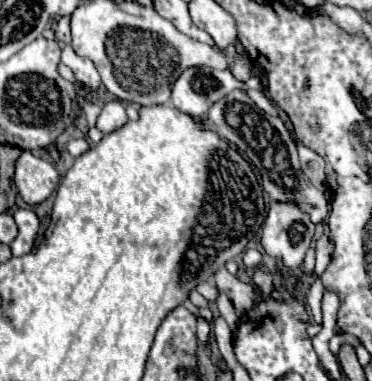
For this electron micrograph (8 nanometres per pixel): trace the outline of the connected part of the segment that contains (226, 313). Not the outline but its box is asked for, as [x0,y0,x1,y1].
[218,292,240,332]

